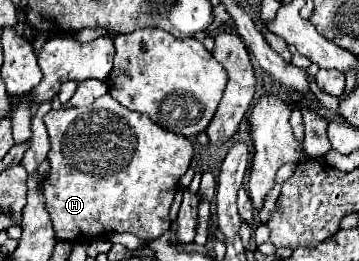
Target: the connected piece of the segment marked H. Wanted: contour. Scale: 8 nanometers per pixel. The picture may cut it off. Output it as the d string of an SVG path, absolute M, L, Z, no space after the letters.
M105 94L87 108L49 110L45 126L51 140L51 174L43 182L47 210L53 220L55 238L95 238L111 232L131 232L141 240L159 238L169 230L169 206L177 192L177 180L187 172L193 158L193 144L181 134L159 128L147 116L121 106Z

